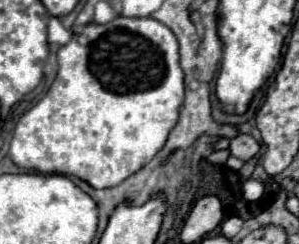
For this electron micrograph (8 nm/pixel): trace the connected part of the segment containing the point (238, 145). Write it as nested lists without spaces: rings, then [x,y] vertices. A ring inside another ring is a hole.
[[[239,134],[231,140],[231,146],[229,146],[229,152],[241,160],[251,160],[257,152],[259,152],[261,144],[251,136],[251,134]]]

